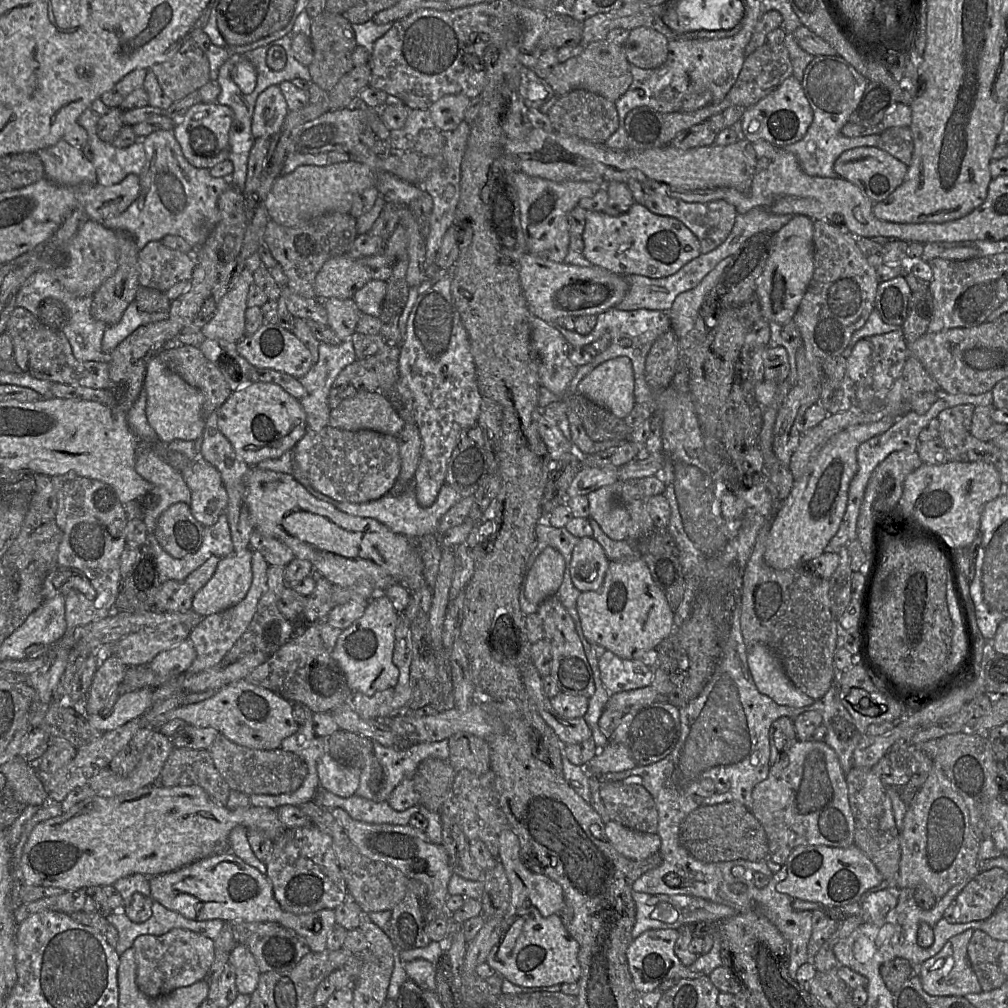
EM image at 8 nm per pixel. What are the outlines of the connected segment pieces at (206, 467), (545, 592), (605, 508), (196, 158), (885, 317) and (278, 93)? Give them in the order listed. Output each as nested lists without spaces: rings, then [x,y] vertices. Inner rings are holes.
[[[199,457],[179,472],[191,493],[189,505],[193,517],[204,527],[215,524],[228,501],[218,470]]]
[[[547,547],[533,563],[528,574],[526,574],[526,570],[524,572],[524,579],[526,579],[525,595],[527,600],[539,606],[546,599],[555,595],[563,582],[564,572],[564,557],[554,548]]]
[[[616,481],[587,495],[590,517],[615,541],[627,540],[631,520],[628,511],[618,499],[621,485],[622,482]]]
[[[199,102],[193,105],[173,127],[176,140],[187,161],[199,168],[211,169],[229,157],[229,131],[233,110],[218,102]]]
[[[904,275],[879,283],[875,308],[881,319],[887,324],[901,327],[908,315],[908,301],[911,294]]]
[[[280,86],[267,87],[256,100],[251,124],[254,138],[273,137],[280,133],[288,113],[289,108]]]

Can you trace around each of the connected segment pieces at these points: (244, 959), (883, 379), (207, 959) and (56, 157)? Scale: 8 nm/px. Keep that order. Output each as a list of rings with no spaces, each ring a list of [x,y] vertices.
[[[236,944],[229,954],[228,964],[234,968],[238,993],[251,995],[258,985],[260,971],[245,944]]]
[[[901,328],[859,340],[847,358],[847,368],[843,379],[841,381],[825,379],[823,383],[819,402],[828,414],[848,410],[869,410],[876,404],[883,404],[889,390],[902,373],[908,358],[907,345]]]
[[[174,928],[160,935],[140,935],[133,943],[136,984],[150,998],[166,995],[177,988],[203,980],[215,957],[214,941],[187,929]]]
[[[64,138],[35,153],[43,163],[45,178],[53,183],[64,186],[97,183],[92,161],[86,158],[82,148],[70,145]]]

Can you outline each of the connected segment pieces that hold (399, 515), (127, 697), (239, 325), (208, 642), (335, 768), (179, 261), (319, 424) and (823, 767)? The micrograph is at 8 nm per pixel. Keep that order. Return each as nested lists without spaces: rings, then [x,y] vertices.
[[[413,482],[402,486],[395,484],[391,491],[381,498],[364,503],[340,502],[316,491],[311,485],[307,485],[305,488],[316,498],[332,504],[346,514],[375,519],[392,532],[404,535],[414,542],[423,535],[435,534],[441,517],[462,499],[460,494],[447,483],[441,487],[433,505],[427,508],[418,504]]]
[[[141,688],[136,691],[126,692],[118,698],[108,716],[103,717],[100,714],[87,715],[87,721],[93,728],[101,731],[102,733],[114,730],[130,720],[141,717],[151,707],[152,692],[154,689],[155,688]]]
[[[257,252],[247,259],[236,283],[216,303],[213,317],[201,329],[207,339],[238,342],[243,338],[248,289],[253,283],[253,272],[261,265],[262,260]]]
[[[252,550],[252,581],[246,595],[240,602],[230,608],[203,617],[199,624],[191,630],[188,639],[191,641],[195,649],[196,656],[184,674],[200,673],[217,665],[223,660],[234,643],[242,636],[255,613],[261,596],[266,589],[268,567],[269,564],[265,561],[261,553],[256,550]]]
[[[324,754],[317,763],[320,789],[340,797],[351,797],[359,787],[361,770],[339,763],[329,754]]]
[[[150,241],[138,253],[138,281],[142,286],[166,292],[179,281],[190,281],[195,265],[194,254]]]
[[[342,339],[337,345],[320,343],[318,361],[299,379],[306,390],[299,401],[306,414],[308,430],[319,431],[329,425],[330,389],[337,375],[355,360],[352,339]]]
[[[813,739],[807,741],[797,740],[791,747],[789,747],[788,749],[784,749],[784,751],[780,754],[779,759],[770,766],[767,778],[754,787],[752,791],[752,799],[753,805],[751,808],[751,812],[760,822],[767,835],[769,847],[768,858],[781,866],[785,864],[790,853],[799,846],[825,845],[835,848],[847,848],[854,845],[855,822],[849,804],[848,788],[845,774],[841,768],[837,754],[831,747],[829,747],[825,743],[825,741],[815,741]]]

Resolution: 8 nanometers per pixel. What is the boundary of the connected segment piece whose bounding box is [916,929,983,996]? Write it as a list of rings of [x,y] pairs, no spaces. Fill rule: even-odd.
[[[969,929],[951,937],[936,955],[917,967],[916,973],[920,978],[923,990],[929,995],[965,996],[983,991],[967,955],[967,946],[973,931],[974,929]]]

